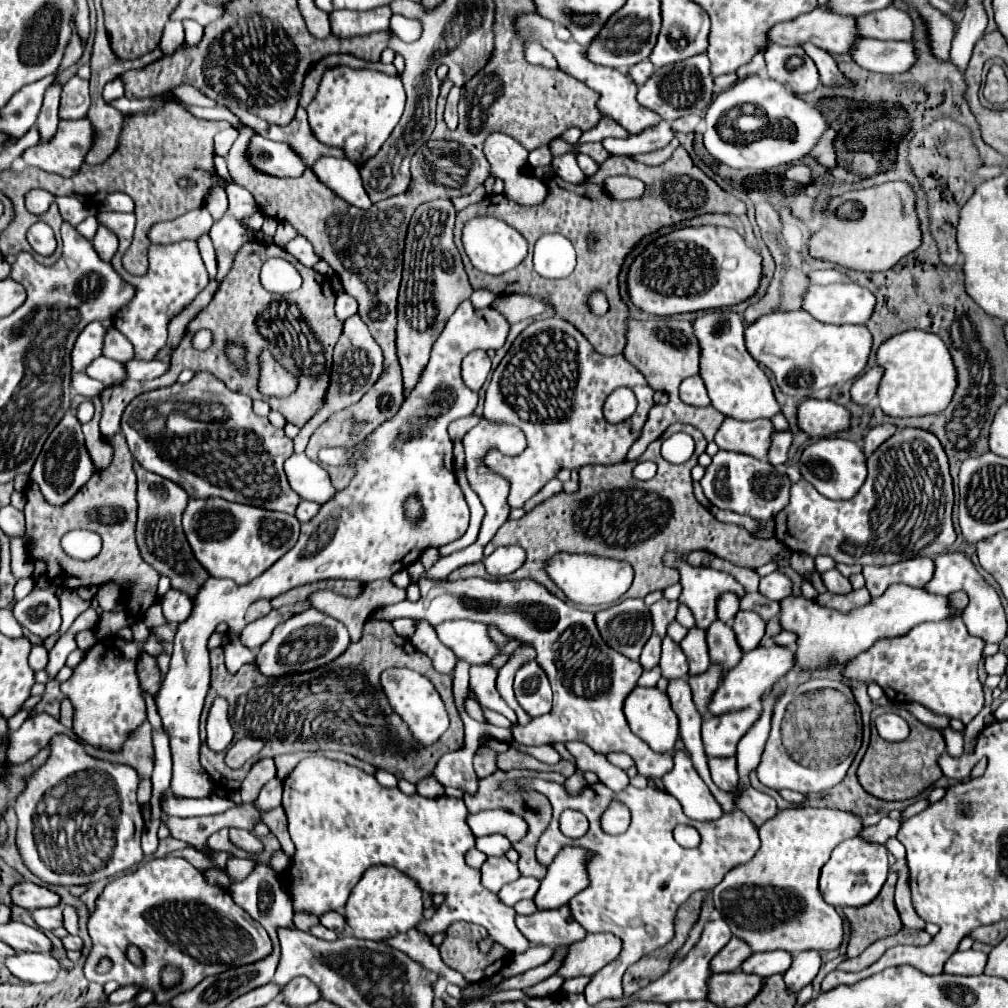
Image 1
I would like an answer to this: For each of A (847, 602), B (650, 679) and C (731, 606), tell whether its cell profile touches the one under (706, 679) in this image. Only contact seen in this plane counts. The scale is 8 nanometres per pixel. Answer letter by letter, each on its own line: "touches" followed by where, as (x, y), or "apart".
A: apart
B: apart
C: apart

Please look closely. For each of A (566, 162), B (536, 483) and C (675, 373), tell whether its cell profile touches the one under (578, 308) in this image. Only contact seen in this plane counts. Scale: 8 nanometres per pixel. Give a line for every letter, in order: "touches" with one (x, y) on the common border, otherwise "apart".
A: touches (569, 181)
B: touches (586, 337)
C: touches (626, 335)

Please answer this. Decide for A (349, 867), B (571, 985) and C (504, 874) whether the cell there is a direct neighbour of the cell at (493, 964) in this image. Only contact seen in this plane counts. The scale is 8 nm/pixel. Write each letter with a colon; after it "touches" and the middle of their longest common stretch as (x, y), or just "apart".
A: touches (469, 922)
B: apart
C: apart

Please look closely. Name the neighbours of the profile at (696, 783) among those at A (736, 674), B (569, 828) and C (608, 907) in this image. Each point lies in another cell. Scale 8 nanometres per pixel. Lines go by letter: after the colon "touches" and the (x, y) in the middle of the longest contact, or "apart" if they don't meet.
A: apart
B: apart
C: touches (687, 815)

